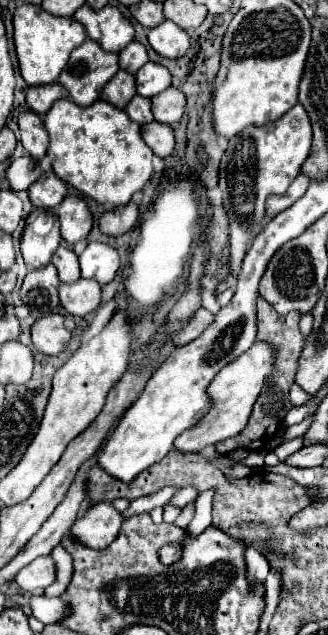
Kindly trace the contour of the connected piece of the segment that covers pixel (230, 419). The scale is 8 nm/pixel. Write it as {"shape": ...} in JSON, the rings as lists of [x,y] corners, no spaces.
{"shape":[[[256,342],[250,350],[246,350],[242,356],[238,356],[234,362],[226,364],[226,368],[222,368],[214,380],[210,382],[210,386],[206,388],[208,394],[212,396],[212,408],[210,412],[200,420],[200,424],[194,424],[192,428],[188,428],[186,432],[182,432],[178,436],[178,440],[174,440],[174,448],[178,452],[202,452],[206,446],[212,446],[220,440],[232,438],[238,432],[242,432],[242,428],[248,422],[248,416],[252,412],[252,406],[262,390],[264,380],[272,374],[274,370],[274,358],[272,358],[272,346],[266,342]]]}

